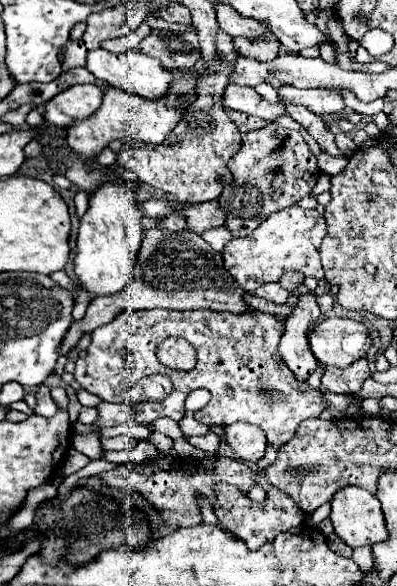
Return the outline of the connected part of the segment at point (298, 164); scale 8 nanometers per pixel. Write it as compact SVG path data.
M268 124L260 130L244 134L238 154L228 162L232 182L224 188L218 202L226 212L226 228L234 238L246 238L268 218L272 208L286 208L300 202L314 188L320 168L316 156L310 152L302 134L296 130L284 130L276 124Z

